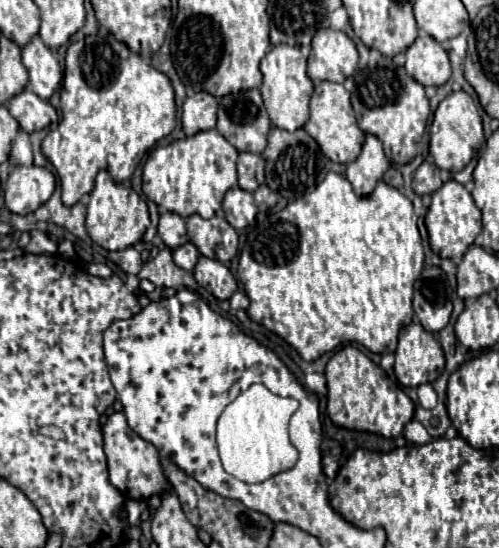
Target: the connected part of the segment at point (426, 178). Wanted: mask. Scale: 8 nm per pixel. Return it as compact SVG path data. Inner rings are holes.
M424 161L416 173L414 173L414 181L412 181L412 189L416 195L432 195L436 189L440 189L442 179L440 179L440 169L430 163Z

